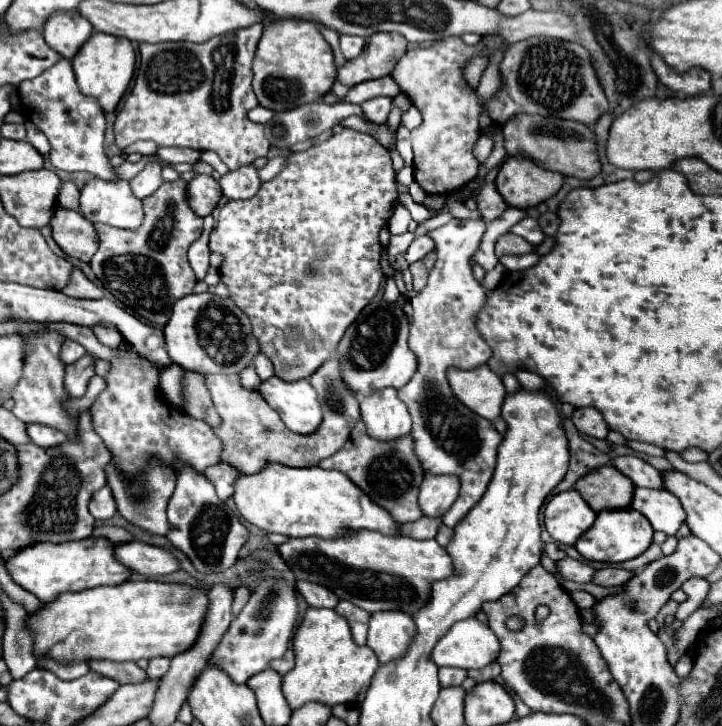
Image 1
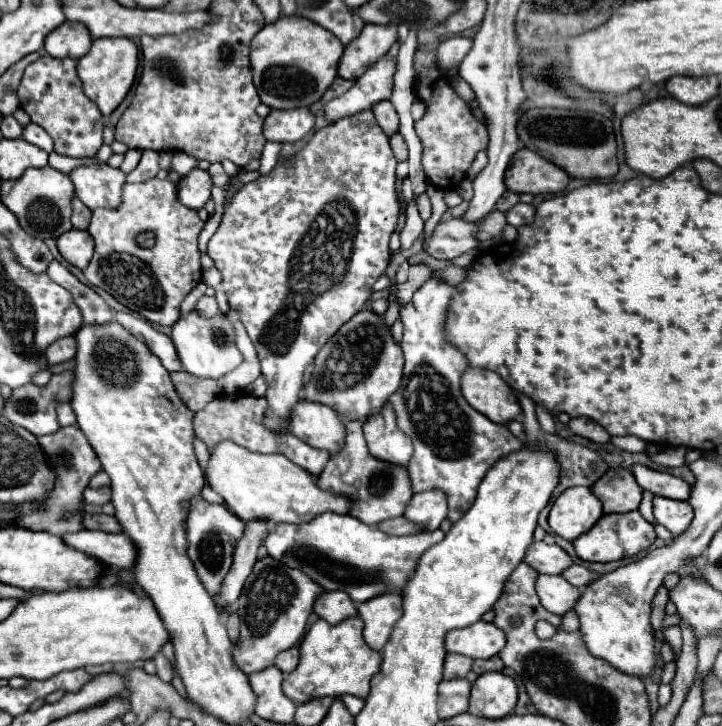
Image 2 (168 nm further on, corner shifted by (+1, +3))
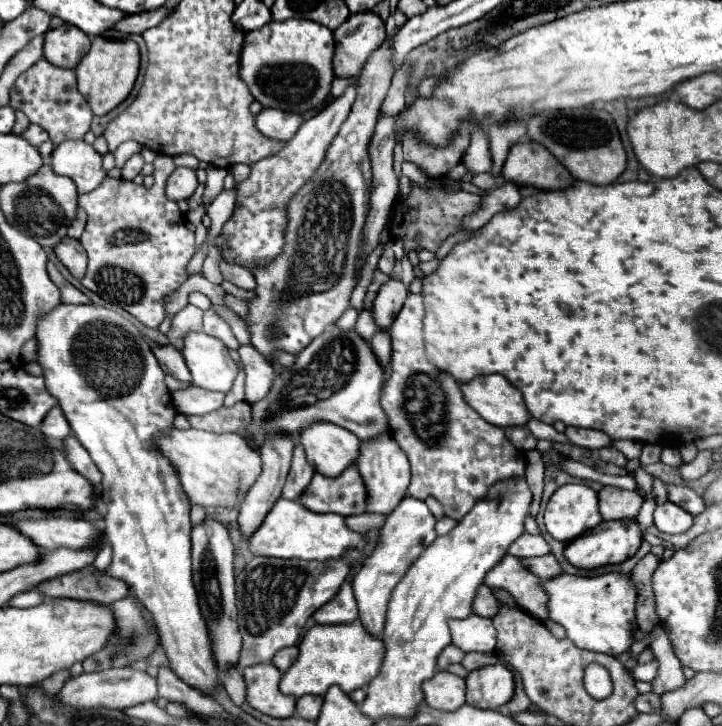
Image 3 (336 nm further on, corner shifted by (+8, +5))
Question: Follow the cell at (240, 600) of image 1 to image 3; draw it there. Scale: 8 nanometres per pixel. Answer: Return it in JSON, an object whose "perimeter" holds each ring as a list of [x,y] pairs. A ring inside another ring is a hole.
{"perimeter":[[[232,670],[232,672],[224,672],[224,678],[220,678],[222,686],[226,688],[230,700],[236,704],[236,706],[242,706],[244,700],[246,700],[246,682],[242,678],[242,674],[238,670]]]}

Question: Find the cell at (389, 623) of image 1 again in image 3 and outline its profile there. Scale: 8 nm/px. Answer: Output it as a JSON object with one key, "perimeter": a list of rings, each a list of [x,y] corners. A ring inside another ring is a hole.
{"perimeter":[[[406,496],[398,504],[398,508],[386,516],[386,522],[380,530],[380,546],[372,552],[372,556],[364,562],[364,568],[360,568],[352,580],[352,588],[356,592],[360,610],[360,622],[370,634],[382,634],[392,590],[404,578],[408,568],[418,560],[418,556],[436,540],[434,524],[436,518],[428,510],[426,502],[420,502],[410,496]]]}

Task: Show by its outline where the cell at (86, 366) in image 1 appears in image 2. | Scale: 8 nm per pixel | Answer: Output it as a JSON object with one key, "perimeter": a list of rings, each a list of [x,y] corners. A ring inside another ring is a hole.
{"perimeter":[[[61,372],[61,374],[53,374],[45,388],[39,388],[39,386],[31,384],[31,386],[23,386],[19,390],[13,390],[13,394],[5,400],[5,410],[3,412],[11,422],[15,422],[15,426],[21,426],[21,428],[29,430],[37,438],[53,434],[55,430],[61,428],[59,420],[57,420],[57,414],[55,414],[55,404],[57,402],[67,402],[71,398],[73,380],[75,380],[75,372]]]}

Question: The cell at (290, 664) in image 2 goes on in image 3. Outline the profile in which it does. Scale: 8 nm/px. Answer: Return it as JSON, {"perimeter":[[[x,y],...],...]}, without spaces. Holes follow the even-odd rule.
{"perimeter":[[[290,646],[290,648],[282,648],[280,652],[276,652],[276,656],[274,656],[274,666],[276,668],[280,668],[280,672],[286,672],[290,666],[292,666],[292,662],[296,660],[296,656],[298,656],[298,646]]]}

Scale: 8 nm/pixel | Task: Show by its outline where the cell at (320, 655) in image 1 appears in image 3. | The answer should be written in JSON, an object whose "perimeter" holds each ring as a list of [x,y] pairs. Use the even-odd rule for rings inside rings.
{"perimeter":[[[358,620],[334,626],[316,624],[304,634],[300,642],[300,656],[296,658],[292,668],[282,676],[280,690],[296,698],[304,694],[324,696],[330,686],[338,684],[346,694],[350,694],[358,688],[364,688],[378,674],[384,652],[384,640],[378,636],[370,636]]]}

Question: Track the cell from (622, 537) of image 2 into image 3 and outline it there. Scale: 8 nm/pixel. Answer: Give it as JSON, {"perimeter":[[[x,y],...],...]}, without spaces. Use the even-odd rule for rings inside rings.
{"perimeter":[[[610,520],[610,522],[602,522],[600,528],[592,528],[592,532],[586,532],[584,536],[580,536],[580,540],[572,540],[572,544],[568,544],[564,550],[564,556],[576,568],[594,570],[608,564],[620,564],[632,558],[640,548],[640,542],[642,542],[642,534],[634,520]]]}

